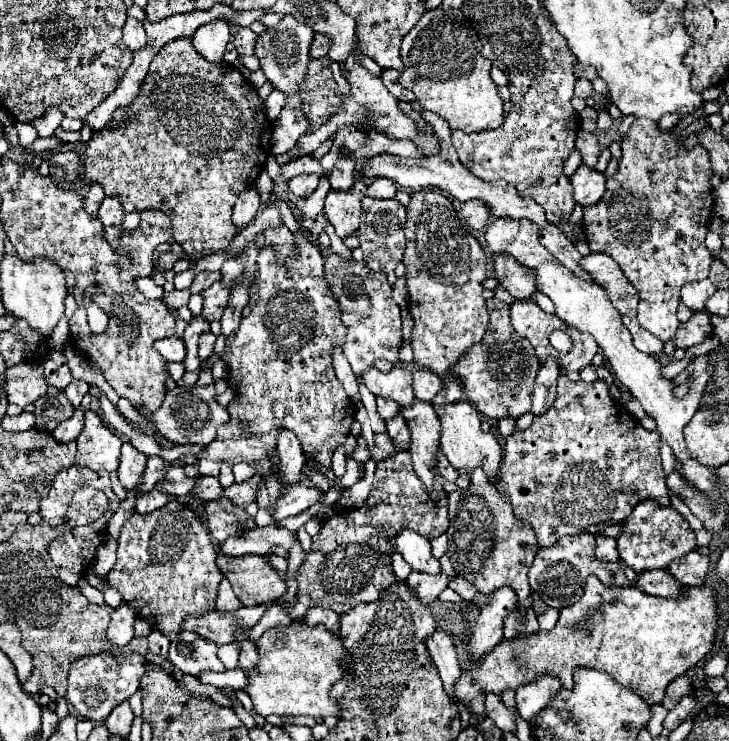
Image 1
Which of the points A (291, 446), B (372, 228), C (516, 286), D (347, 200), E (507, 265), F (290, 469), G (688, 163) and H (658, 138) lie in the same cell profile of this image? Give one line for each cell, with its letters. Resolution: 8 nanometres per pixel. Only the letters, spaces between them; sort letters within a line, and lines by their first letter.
A F
B
C E
D
G H

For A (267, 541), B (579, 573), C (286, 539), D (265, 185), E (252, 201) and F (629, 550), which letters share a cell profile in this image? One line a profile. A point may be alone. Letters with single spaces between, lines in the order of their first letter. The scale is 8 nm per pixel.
A C
B
D
E
F

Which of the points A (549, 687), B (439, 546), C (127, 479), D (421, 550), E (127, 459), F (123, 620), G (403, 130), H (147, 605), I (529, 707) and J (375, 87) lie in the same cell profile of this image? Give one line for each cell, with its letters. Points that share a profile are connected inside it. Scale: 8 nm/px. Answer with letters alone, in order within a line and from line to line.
A I
B
C E
D
F
G J
H

